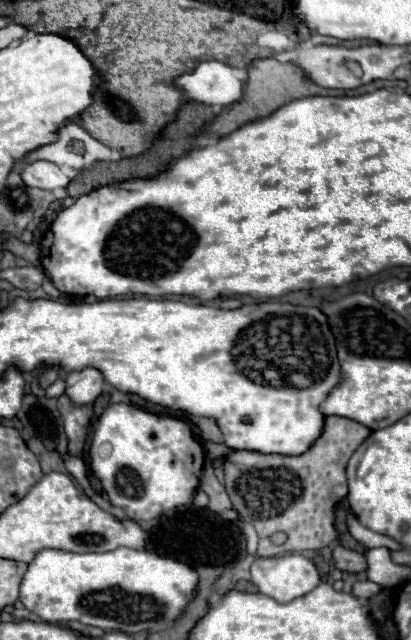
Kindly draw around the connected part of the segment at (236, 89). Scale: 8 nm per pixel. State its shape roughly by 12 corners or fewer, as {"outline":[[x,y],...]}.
{"outline":[[201,62],[175,80],[201,104],[231,106],[243,98],[243,72]]}

